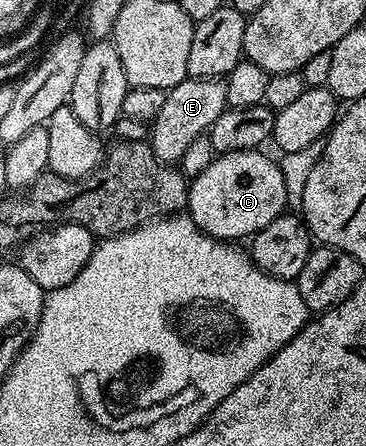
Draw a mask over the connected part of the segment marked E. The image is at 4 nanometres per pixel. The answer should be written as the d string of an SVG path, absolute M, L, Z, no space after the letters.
M187 78L180 81L175 88L169 89L164 98L164 106L160 106L160 114L156 114L156 118L152 121L152 127L149 129L148 143L159 162L171 166L177 165L182 159L184 150L188 150L188 146L192 146L192 142L196 142L196 138L209 133L216 118L220 118L220 114L226 111L227 107L226 81L222 78L209 80Z

